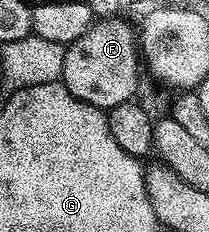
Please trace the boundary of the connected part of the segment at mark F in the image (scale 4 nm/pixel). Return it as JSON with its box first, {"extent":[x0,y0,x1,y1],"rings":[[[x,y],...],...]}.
{"extent":[62,17,139,111],"rings":[[[124,17],[101,18],[94,21],[79,40],[69,43],[65,52],[62,79],[70,92],[76,98],[83,100],[92,106],[98,106],[100,110],[108,111],[115,104],[123,104],[134,97],[137,90],[137,66],[139,70],[139,34],[125,23]]]}

